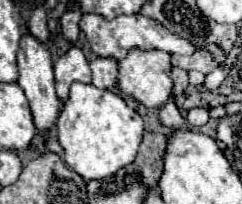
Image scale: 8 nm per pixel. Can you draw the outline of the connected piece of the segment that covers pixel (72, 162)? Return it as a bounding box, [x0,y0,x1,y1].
[56,83,144,181]

